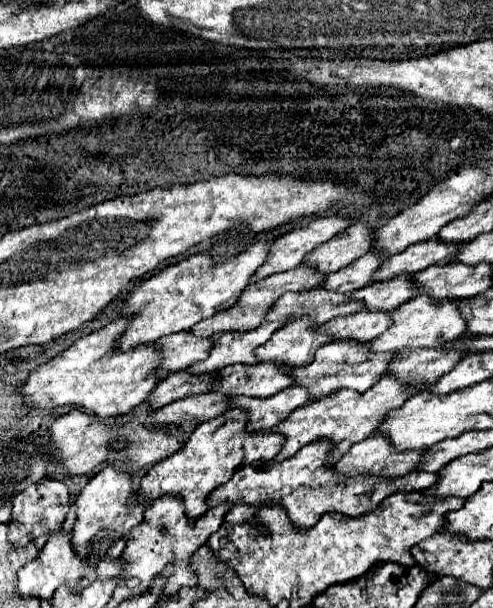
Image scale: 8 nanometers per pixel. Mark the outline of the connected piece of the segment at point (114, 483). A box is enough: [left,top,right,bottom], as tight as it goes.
[72,465,148,559]

